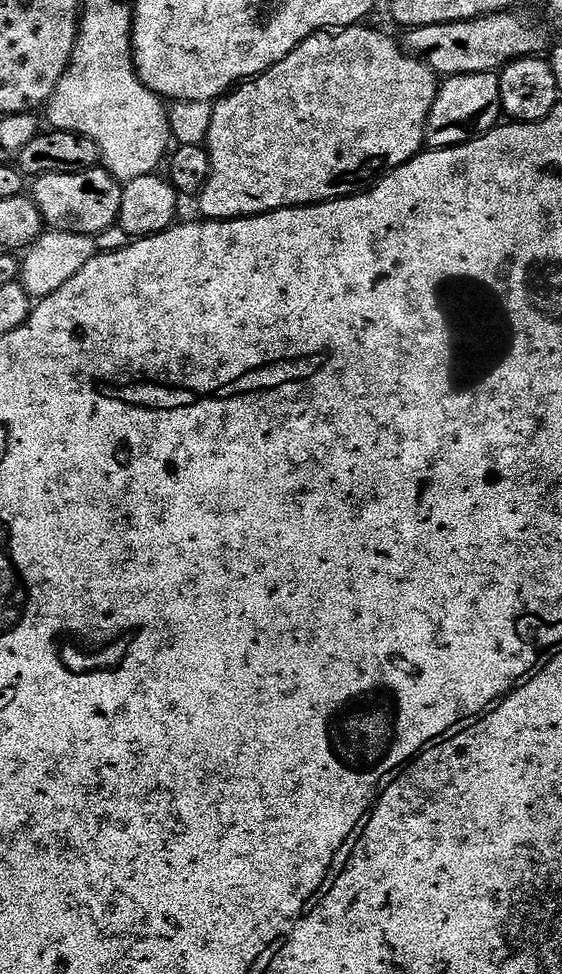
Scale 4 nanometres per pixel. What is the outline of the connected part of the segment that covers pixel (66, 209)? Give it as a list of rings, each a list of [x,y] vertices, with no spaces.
[[[102,166],[85,172],[37,175],[34,182],[36,185],[30,189],[30,195],[49,229],[96,238],[99,232],[117,227],[124,190],[121,181],[113,178]]]

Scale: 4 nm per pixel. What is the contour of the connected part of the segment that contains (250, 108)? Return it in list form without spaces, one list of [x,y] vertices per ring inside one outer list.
[[[353,26],[337,31],[335,35],[314,35],[306,38],[282,62],[215,101],[208,131],[206,149],[209,156],[209,176],[198,195],[201,217],[204,220],[243,220],[245,216],[261,216],[279,208],[302,208],[305,204],[322,204],[325,200],[339,200],[349,195],[355,184],[367,185],[373,178],[387,174],[420,155],[425,147],[424,131],[428,115],[436,101],[438,76],[423,60],[409,54],[399,43],[375,32],[368,26]]]

